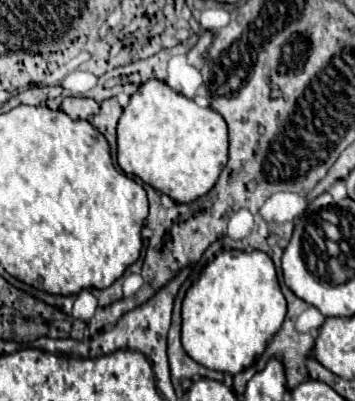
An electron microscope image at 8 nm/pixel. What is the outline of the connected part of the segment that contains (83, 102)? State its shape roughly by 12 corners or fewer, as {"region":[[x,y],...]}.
{"region":[[64,97],[60,109],[72,119],[92,119],[100,103]]}

